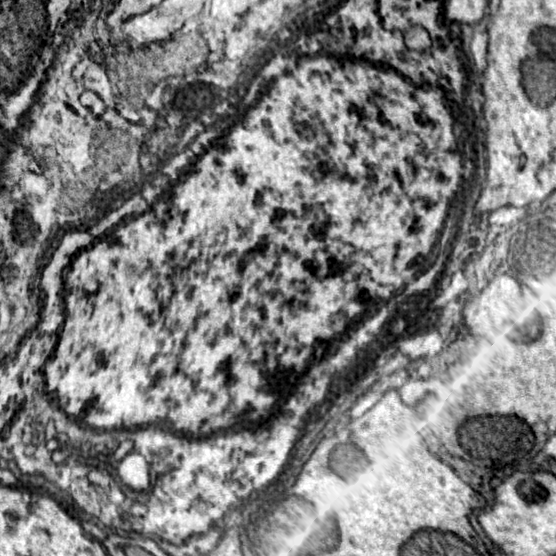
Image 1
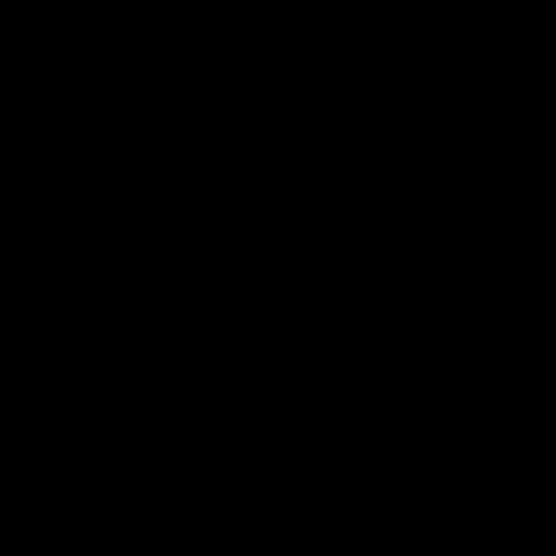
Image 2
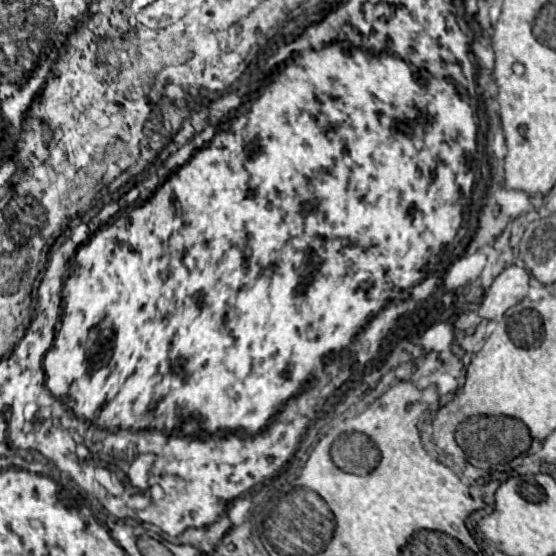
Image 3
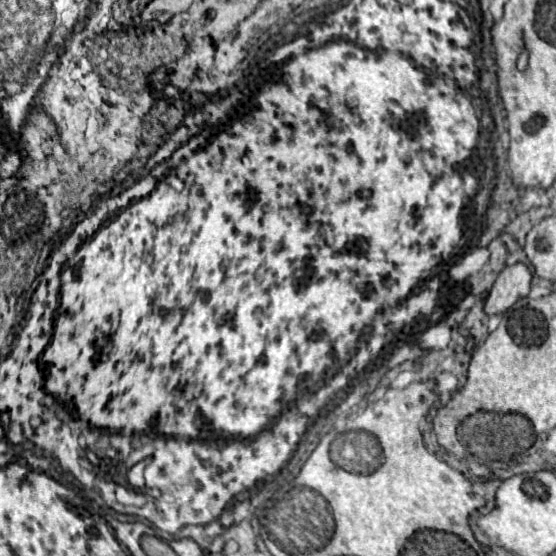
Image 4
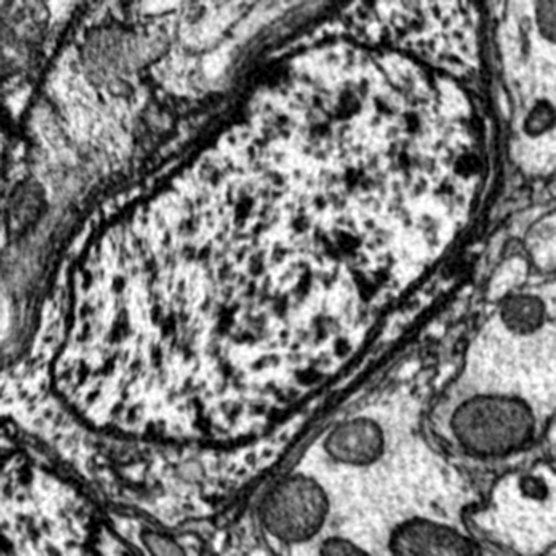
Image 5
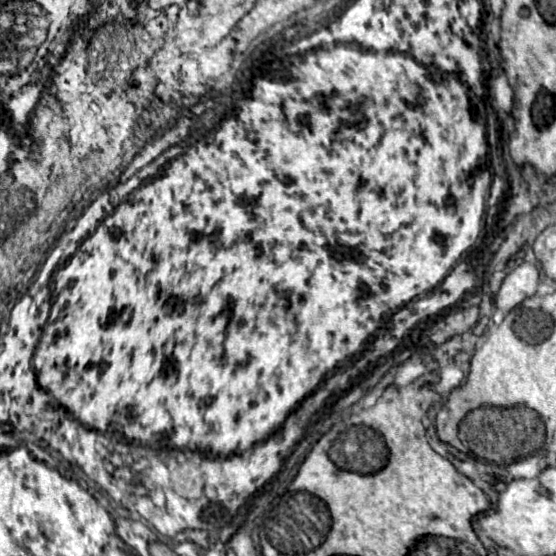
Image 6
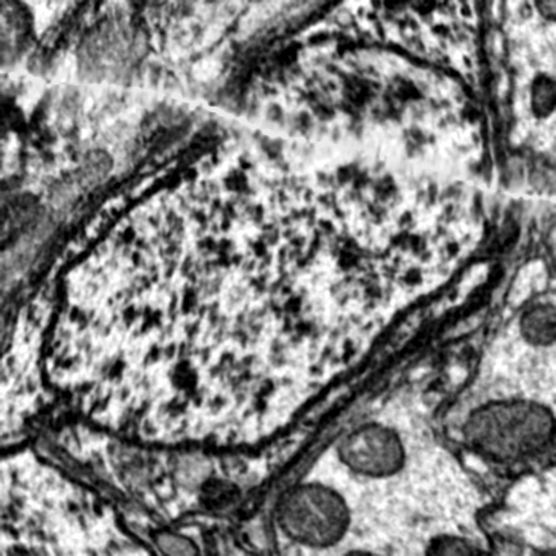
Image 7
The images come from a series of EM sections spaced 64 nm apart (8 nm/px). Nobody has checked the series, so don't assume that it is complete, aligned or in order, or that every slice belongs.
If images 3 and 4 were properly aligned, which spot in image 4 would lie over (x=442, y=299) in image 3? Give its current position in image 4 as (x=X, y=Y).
(x=442, y=299)

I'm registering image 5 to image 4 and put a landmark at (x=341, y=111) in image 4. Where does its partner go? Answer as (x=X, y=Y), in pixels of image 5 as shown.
(x=337, y=108)

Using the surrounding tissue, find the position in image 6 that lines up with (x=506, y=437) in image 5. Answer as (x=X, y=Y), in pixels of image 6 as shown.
(x=514, y=447)

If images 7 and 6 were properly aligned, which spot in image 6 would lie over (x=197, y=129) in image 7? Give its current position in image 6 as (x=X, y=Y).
(x=185, y=124)

